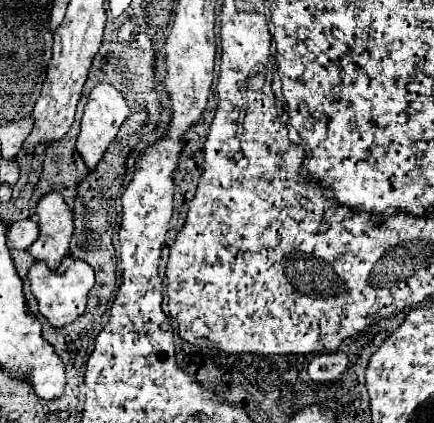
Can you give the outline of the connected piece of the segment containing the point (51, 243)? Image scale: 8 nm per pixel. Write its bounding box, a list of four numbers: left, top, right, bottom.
[29,192,73,268]

